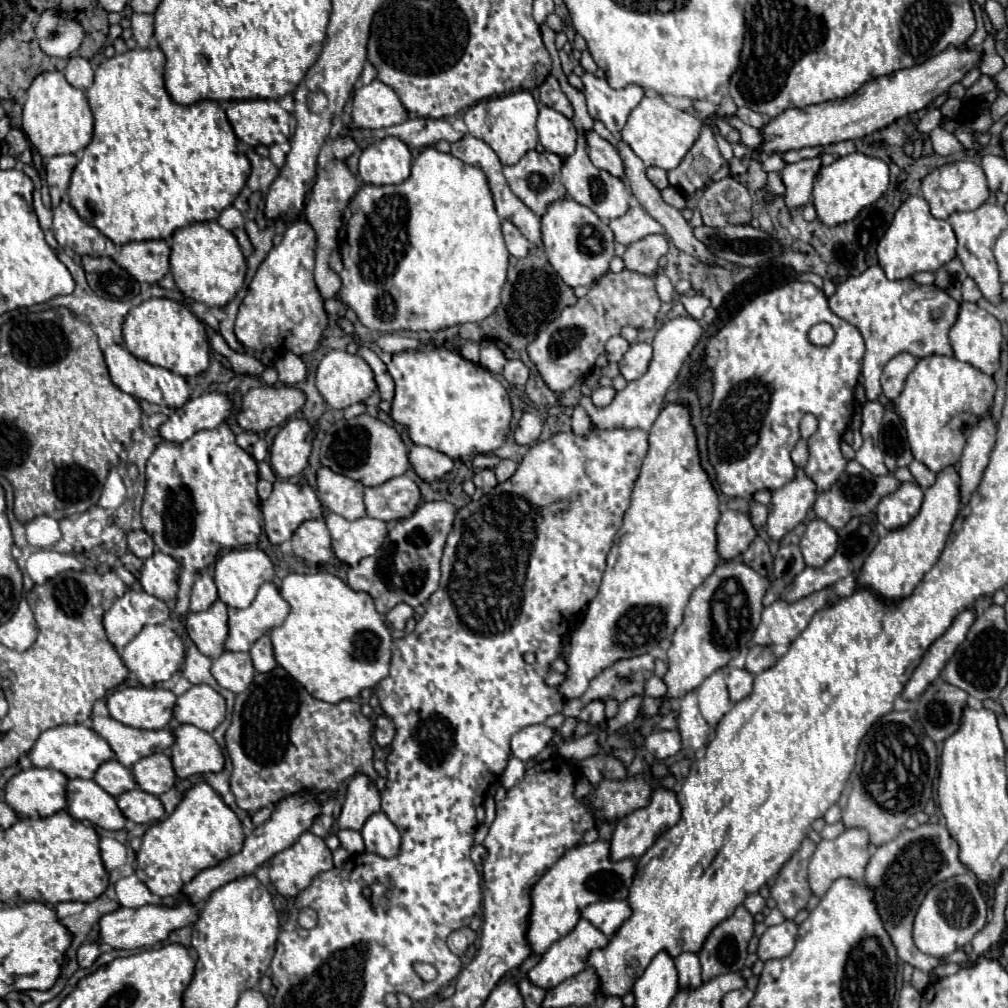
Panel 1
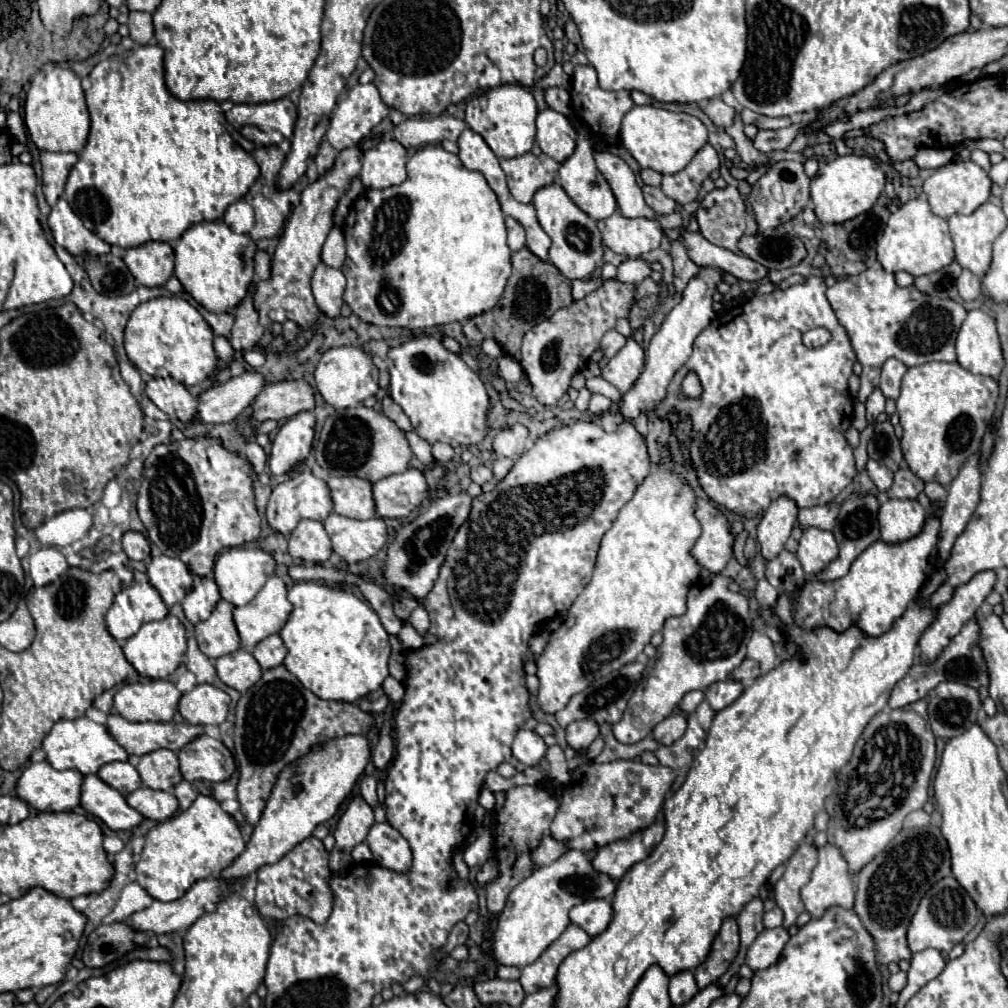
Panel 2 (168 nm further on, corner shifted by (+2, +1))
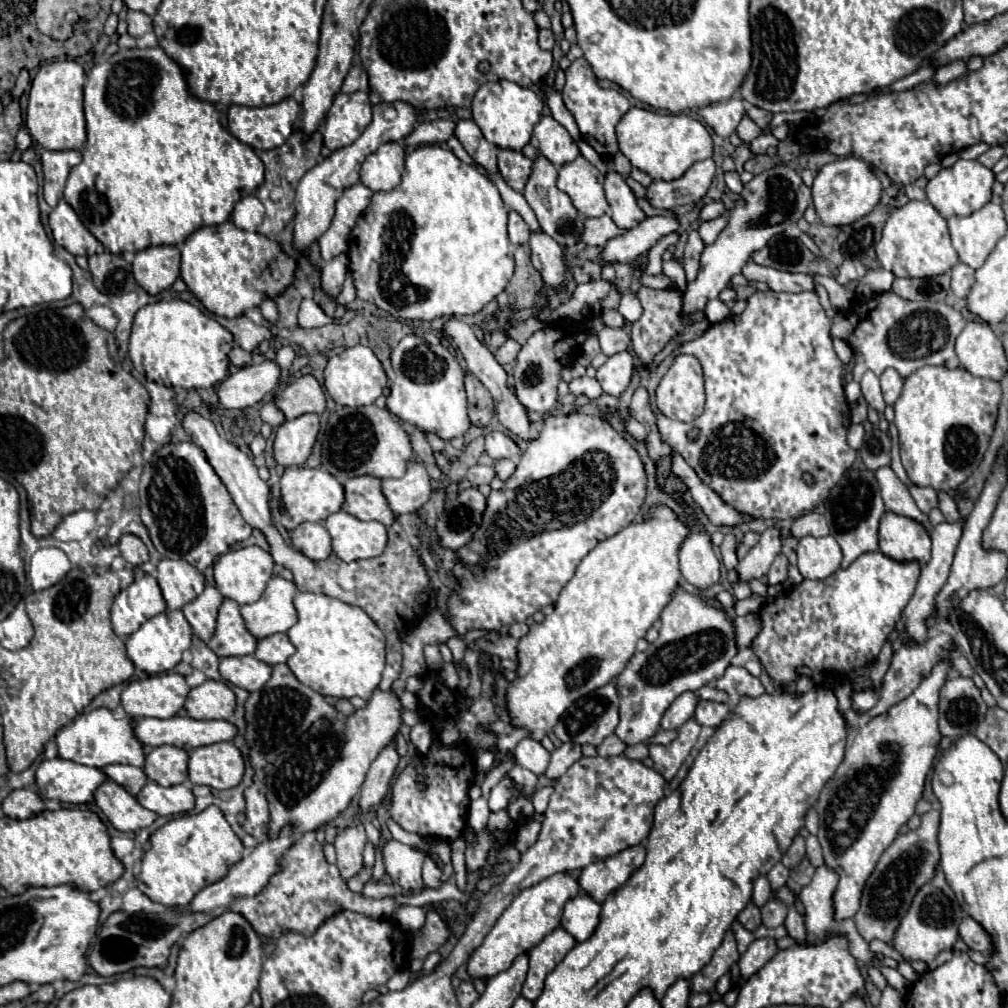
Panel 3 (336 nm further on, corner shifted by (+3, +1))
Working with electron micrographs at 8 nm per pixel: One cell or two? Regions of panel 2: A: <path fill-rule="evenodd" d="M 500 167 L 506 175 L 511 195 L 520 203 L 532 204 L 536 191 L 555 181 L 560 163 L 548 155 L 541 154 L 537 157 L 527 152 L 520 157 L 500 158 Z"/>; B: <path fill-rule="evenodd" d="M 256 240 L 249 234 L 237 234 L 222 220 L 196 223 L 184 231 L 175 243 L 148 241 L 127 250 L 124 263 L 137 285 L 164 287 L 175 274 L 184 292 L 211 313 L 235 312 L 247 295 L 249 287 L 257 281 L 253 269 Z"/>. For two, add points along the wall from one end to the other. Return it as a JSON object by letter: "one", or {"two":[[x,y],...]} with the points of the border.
{"A":"one","B":{"two":[[173,243],[174,258],[174,273]]}}

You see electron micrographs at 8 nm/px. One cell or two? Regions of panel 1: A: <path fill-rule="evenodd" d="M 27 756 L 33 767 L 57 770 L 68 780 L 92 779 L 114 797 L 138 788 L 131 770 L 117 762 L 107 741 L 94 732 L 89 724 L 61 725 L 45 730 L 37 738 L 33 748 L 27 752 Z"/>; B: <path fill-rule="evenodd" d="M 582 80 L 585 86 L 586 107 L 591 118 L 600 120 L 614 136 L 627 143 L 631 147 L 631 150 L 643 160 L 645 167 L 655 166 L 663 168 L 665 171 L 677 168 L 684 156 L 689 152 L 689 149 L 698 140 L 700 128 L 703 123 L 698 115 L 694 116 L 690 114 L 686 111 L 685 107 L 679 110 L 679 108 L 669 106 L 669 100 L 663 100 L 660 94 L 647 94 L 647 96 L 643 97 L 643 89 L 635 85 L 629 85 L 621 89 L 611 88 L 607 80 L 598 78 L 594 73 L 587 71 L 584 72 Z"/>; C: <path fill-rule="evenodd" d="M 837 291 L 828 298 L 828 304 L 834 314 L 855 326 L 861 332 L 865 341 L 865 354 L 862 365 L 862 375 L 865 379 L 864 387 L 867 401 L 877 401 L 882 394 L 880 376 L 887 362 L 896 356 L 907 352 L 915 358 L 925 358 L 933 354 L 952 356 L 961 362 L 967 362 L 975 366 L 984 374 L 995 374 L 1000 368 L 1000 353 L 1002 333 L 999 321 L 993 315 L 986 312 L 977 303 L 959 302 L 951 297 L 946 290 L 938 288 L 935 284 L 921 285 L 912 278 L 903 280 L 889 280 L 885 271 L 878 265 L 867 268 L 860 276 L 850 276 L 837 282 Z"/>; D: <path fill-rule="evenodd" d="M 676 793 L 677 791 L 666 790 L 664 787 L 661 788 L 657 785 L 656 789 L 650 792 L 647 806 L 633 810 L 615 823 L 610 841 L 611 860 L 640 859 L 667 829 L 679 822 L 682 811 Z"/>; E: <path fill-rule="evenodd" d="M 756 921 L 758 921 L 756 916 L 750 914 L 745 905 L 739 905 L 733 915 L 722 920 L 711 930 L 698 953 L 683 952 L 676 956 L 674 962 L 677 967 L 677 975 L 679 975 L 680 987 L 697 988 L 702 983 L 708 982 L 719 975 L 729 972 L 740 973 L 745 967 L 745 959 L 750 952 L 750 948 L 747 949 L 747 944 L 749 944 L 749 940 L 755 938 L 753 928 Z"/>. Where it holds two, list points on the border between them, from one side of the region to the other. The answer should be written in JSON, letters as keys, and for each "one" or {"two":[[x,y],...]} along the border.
{"A":{"two":[[113,758],[107,759],[94,772],[92,778]]},"B":{"two":[[644,97],[628,114],[624,126],[619,132],[619,137]]},"C":{"two":[[959,302],[958,314],[947,333],[954,356]]},"D":"one","E":{"two":[[698,953],[701,978],[704,981]]}}

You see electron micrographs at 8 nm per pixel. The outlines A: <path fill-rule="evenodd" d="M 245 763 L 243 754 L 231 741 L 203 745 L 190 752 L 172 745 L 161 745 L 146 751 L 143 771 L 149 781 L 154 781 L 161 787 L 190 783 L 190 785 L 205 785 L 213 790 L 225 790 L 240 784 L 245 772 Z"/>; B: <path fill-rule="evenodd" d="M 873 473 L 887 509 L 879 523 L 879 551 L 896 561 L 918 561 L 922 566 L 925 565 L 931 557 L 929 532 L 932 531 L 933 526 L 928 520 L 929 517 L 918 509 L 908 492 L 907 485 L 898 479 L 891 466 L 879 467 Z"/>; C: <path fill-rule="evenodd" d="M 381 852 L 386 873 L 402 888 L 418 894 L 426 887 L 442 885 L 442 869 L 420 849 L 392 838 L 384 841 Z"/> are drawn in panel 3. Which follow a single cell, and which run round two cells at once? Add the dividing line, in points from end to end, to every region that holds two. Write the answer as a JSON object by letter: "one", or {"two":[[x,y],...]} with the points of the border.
{"A":{"two":[[189,752],[186,764],[188,782]]},"B":{"two":[[887,510],[892,510],[917,520],[928,532]]},"C":{"two":[[428,857],[423,861],[420,871],[423,888]]}}

